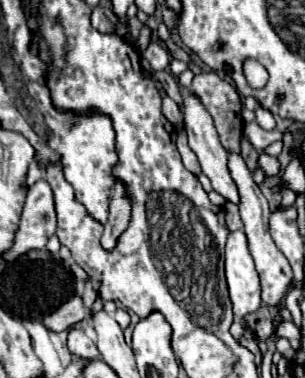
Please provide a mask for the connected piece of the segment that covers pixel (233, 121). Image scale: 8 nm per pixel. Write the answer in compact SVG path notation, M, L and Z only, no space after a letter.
M210 71L194 75L188 91L196 95L204 105L204 109L212 115L216 131L226 151L240 153L244 121L242 121L242 99L236 87L224 81L218 73Z

